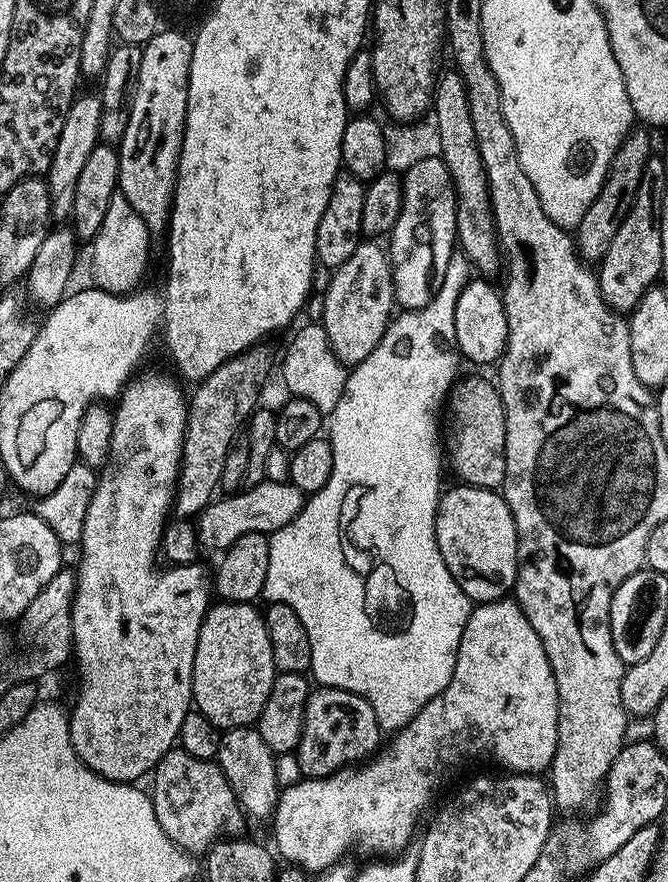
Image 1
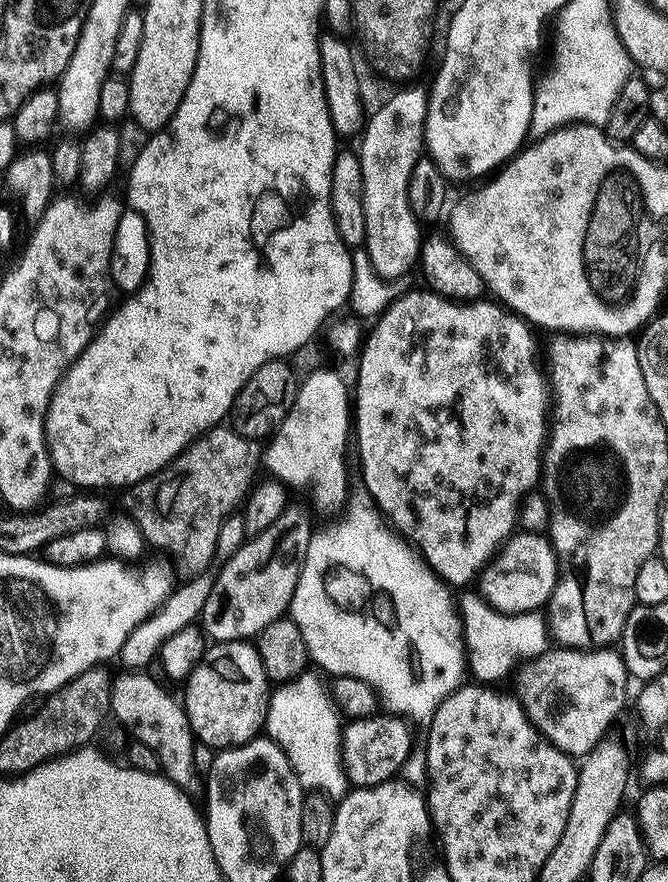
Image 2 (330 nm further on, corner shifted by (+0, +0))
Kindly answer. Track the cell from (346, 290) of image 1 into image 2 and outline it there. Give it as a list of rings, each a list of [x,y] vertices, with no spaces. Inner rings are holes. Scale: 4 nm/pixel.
[[[404,86],[401,92],[393,91],[388,101],[377,112],[371,113],[367,117],[366,127],[363,129],[362,137],[364,141],[361,142],[360,148],[358,147],[358,155],[362,162],[362,182],[364,183],[364,209],[366,210],[366,234],[364,235],[364,243],[362,247],[368,252],[370,262],[373,263],[373,267],[377,270],[379,275],[386,280],[396,280],[400,275],[406,275],[411,273],[413,269],[417,267],[420,258],[420,245],[422,243],[422,235],[420,236],[420,228],[422,228],[421,221],[417,220],[414,210],[410,208],[410,173],[414,171],[414,166],[426,152],[426,145],[424,143],[424,127],[426,126],[426,120],[428,118],[428,99],[430,92],[427,87],[424,88],[408,88],[412,86]]]

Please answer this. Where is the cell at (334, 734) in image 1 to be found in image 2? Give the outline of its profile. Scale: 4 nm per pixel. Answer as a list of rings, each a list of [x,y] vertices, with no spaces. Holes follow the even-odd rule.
[[[377,714],[361,720],[348,720],[342,728],[340,755],[344,761],[344,773],[348,776],[349,785],[373,788],[393,779],[414,751],[412,732],[408,727],[409,721],[395,714]]]

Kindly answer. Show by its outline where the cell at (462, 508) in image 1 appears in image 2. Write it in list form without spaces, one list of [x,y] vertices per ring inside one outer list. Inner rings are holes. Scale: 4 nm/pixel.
[[[520,530],[508,537],[503,548],[480,574],[478,592],[493,608],[497,608],[500,612],[540,612],[552,597],[552,591],[556,589],[556,580],[559,577],[560,562],[556,558],[556,549],[552,547],[551,539],[539,532]]]

